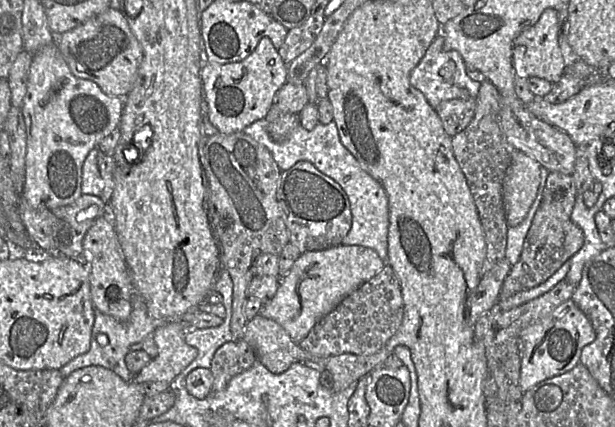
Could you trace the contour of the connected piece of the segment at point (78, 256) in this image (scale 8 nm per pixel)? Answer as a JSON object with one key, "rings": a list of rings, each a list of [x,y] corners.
{"rings":[[[82,194],[73,203],[55,208],[51,211],[54,215],[53,237],[55,241],[55,249],[59,256],[83,263],[84,237],[95,221],[98,218],[103,217],[107,212],[108,206],[110,206],[110,204],[105,203],[99,196]]]}

